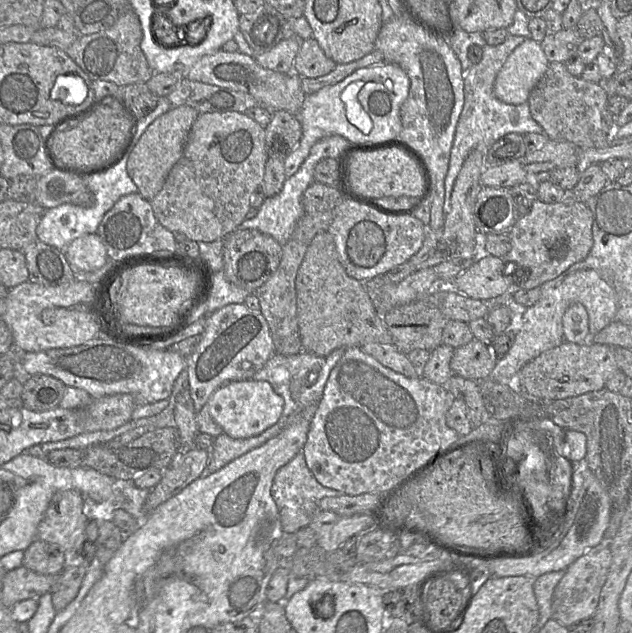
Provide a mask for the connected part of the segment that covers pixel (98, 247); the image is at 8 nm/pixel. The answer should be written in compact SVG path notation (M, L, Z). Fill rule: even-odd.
M97 233L77 237L65 248L64 254L74 274L77 271L95 271L109 259L106 247Z

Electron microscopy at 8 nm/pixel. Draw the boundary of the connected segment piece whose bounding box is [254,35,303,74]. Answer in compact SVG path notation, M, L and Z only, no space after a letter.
M295 35L282 40L270 51L255 56L255 61L263 68L286 74L293 73L293 61L300 47L300 40Z

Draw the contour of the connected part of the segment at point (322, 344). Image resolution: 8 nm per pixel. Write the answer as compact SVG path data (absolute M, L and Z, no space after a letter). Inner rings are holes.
M318 233L311 241L296 280L297 322L303 351L319 357L338 348L368 343L394 346L394 341L367 294L363 282L349 277L339 261L332 235Z

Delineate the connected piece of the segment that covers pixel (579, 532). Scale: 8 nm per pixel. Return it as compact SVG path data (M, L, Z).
M573 465L579 476L575 476L570 483L568 513L564 520L564 531L559 543L529 557L489 561L491 577L539 577L545 573L567 569L586 551L605 540L612 511L611 498L587 465Z

